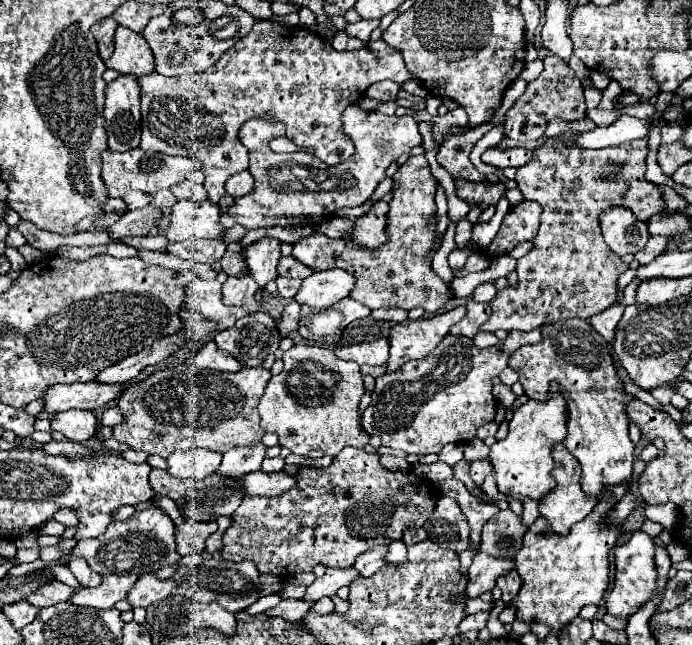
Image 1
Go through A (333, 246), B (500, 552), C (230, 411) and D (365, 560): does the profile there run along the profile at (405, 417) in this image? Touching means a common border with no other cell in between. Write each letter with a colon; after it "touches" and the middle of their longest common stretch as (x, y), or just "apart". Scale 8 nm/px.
A: apart
B: apart
C: apart
D: apart

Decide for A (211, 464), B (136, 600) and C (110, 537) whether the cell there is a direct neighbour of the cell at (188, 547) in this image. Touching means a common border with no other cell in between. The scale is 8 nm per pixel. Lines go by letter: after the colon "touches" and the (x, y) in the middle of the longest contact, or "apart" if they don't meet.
A: apart
B: apart
C: touches (176, 542)

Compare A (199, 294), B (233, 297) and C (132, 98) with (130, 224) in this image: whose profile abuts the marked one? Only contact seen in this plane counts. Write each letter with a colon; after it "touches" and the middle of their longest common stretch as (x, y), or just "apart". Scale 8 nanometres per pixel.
A: apart
B: apart
C: apart

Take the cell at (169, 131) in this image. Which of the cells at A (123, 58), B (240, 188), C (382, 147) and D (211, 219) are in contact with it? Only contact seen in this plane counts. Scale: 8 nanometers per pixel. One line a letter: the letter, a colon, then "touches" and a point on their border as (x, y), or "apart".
A: touches (146, 74)
B: touches (231, 177)
C: touches (348, 137)
D: touches (211, 202)

